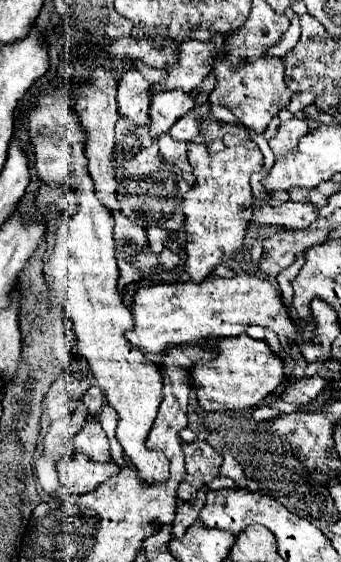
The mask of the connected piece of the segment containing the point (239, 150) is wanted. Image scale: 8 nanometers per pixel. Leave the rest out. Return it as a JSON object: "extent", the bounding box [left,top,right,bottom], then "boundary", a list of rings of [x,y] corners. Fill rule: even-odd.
{"extent":[183,116,263,280],"boundary":[[[215,116],[199,118],[199,134],[187,146],[189,164],[193,164],[195,184],[185,194],[183,212],[185,212],[185,230],[189,236],[187,244],[187,262],[185,272],[191,280],[205,280],[217,264],[231,260],[243,244],[245,230],[251,220],[251,210],[245,208],[251,204],[253,194],[249,186],[249,176],[263,166],[263,154],[259,146],[249,138],[243,124],[223,122]],[[221,140],[225,148],[221,152],[209,152],[207,144]]]}

